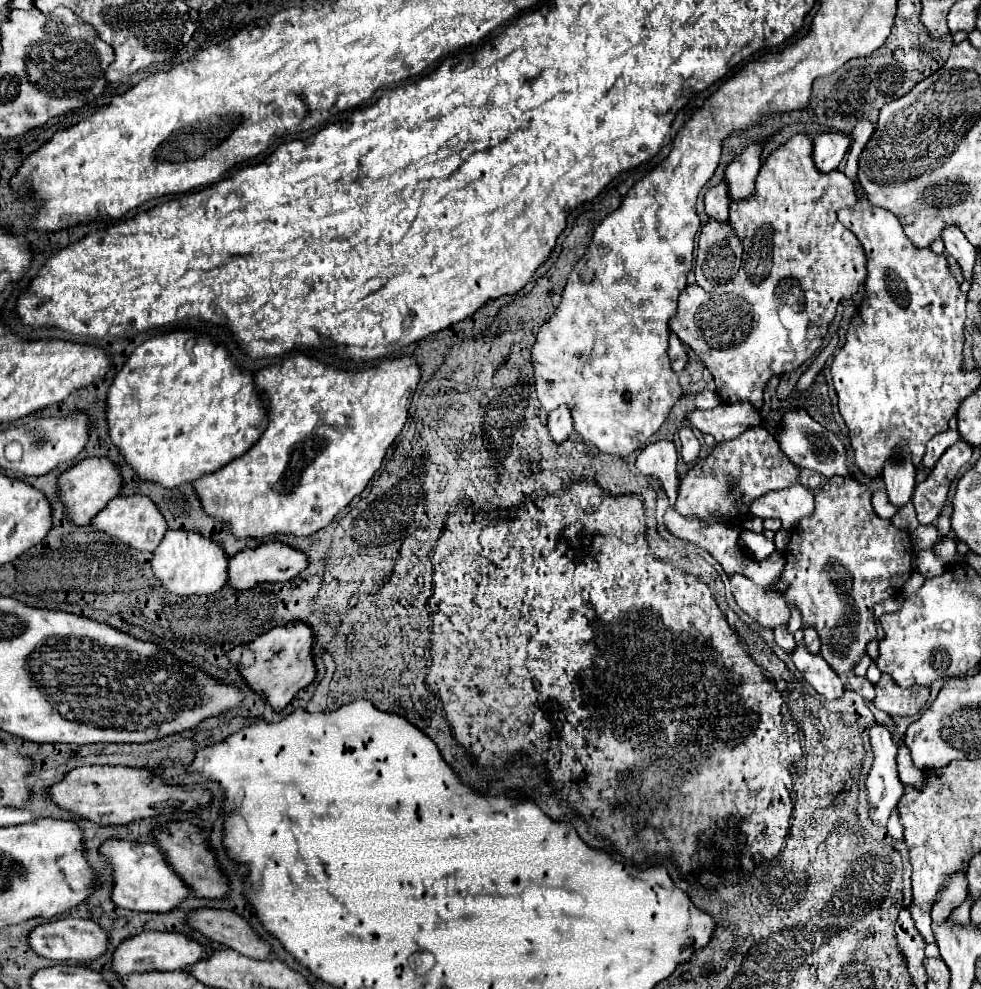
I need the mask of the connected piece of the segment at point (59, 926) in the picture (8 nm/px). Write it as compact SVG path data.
M65 917L65 919L49 921L49 923L43 923L43 925L37 925L35 929L31 929L31 933L27 935L27 945L31 947L31 951L35 951L37 955L47 957L47 959L91 961L91 959L99 957L101 953L105 953L107 933L99 925L89 921L89 919Z

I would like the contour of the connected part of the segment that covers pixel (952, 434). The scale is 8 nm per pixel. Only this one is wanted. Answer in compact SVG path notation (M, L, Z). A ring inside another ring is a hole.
M947 429L939 435L935 435L929 443L927 443L927 451L929 451L929 469L933 469L933 465L937 463L937 459L943 455L943 451L947 447L951 447L953 443L959 441L959 431L957 429Z

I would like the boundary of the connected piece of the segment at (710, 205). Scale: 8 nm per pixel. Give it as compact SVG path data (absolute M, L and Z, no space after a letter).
M719 183L705 193L705 213L719 223L727 223L727 211L729 211L727 185Z

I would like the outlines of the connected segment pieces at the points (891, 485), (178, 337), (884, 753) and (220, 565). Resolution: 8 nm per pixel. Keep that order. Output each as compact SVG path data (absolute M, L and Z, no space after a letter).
M907 453L891 459L883 467L883 483L891 505L901 509L909 503L915 487L915 467L911 465Z
M171 331L171 333L163 333L157 335L149 341L145 341L143 345L139 345L129 359L125 361L125 365L121 367L121 371L117 371L109 393L107 393L107 427L109 427L109 437L111 443L119 449L119 453L125 457L127 465L133 467L133 471L139 475L139 479L143 481L151 481L151 483L159 483L163 487L177 487L183 483L191 483L195 479L201 479L205 475L211 475L215 471L219 471L221 467L225 467L227 463L231 463L233 459L237 459L239 455L243 455L257 439L259 435L265 431L267 425L267 417L265 417L265 407L259 401L255 387L253 387L253 377L245 371L241 371L239 367L233 365L227 349L219 343L213 343L209 339L209 335L195 335L191 331Z
M875 725L869 733L873 765L865 777L867 805L873 825L887 827L887 821L903 797L903 783L899 783L895 767L897 745L885 725Z
M167 531L151 559L151 571L167 593L205 595L219 591L227 581L227 555L215 541L191 531Z

